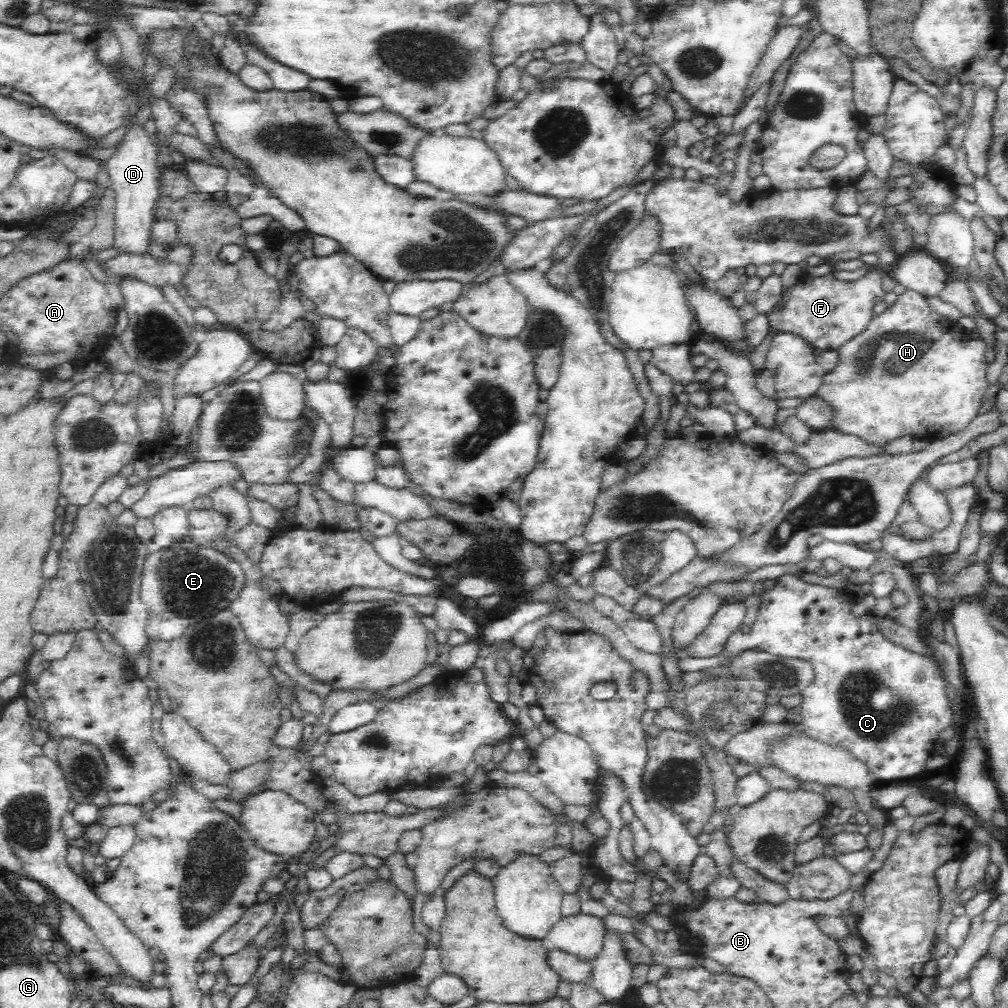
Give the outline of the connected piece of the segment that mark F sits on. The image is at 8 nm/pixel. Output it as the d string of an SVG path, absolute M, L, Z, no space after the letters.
M871 268L858 280L848 282L838 280L833 272L824 276L800 274L787 292L783 290L778 304L766 314L770 330L800 335L813 348L837 349L869 326L874 316L874 305L882 301L885 295L883 276L884 273L876 268Z

